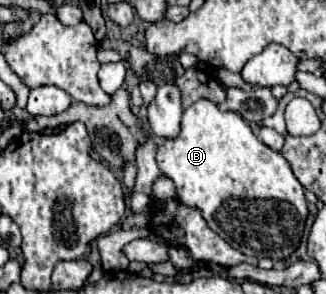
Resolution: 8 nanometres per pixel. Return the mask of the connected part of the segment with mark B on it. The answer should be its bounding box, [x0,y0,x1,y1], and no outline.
[156,99,308,261]

